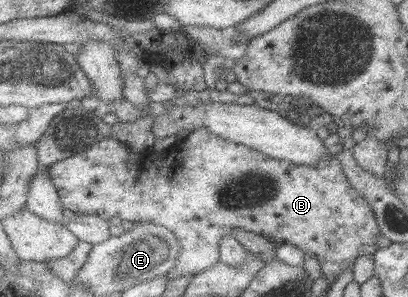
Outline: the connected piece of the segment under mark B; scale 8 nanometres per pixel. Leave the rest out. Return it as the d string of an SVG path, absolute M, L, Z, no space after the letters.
M199 129L184 139L178 139L162 153L162 159L150 159L150 163L134 163L128 167L126 144L110 135L104 136L88 151L51 166L51 178L68 210L78 214L96 214L107 220L119 217L134 224L157 223L171 229L182 246L178 263L168 274L172 281L180 277L190 279L216 266L221 261L221 241L232 236L235 229L247 229L273 243L289 243L315 255L327 278L340 277L348 267L355 265L358 257L375 255L380 249L378 239L381 229L376 214L363 194L352 187L336 155L316 165L296 164L228 141L209 129Z

